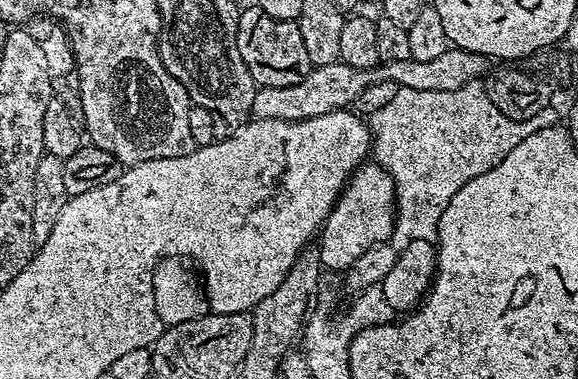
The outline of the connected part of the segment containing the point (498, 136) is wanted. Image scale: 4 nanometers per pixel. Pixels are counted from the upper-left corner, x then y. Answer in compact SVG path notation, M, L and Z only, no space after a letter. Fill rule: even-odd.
M478 82L460 86L460 90L408 90L398 87L388 106L383 106L381 110L376 110L376 114L368 117L373 155L377 163L389 172L394 183L396 211L389 246L400 253L404 246L412 242L437 241L438 223L455 197L456 190L468 186L472 178L480 178L480 174L488 174L488 170L500 166L500 162L504 162L504 158L508 158L508 154L512 154L512 150L516 150L524 138L536 134L536 130L555 127L559 123L556 108L545 108L536 114L536 118L522 118L518 121L513 120L513 115L496 107L490 93Z

